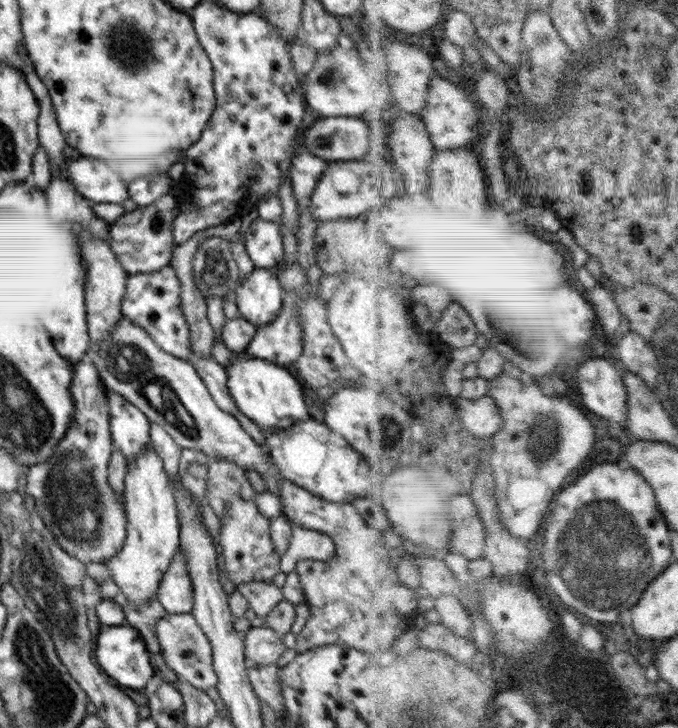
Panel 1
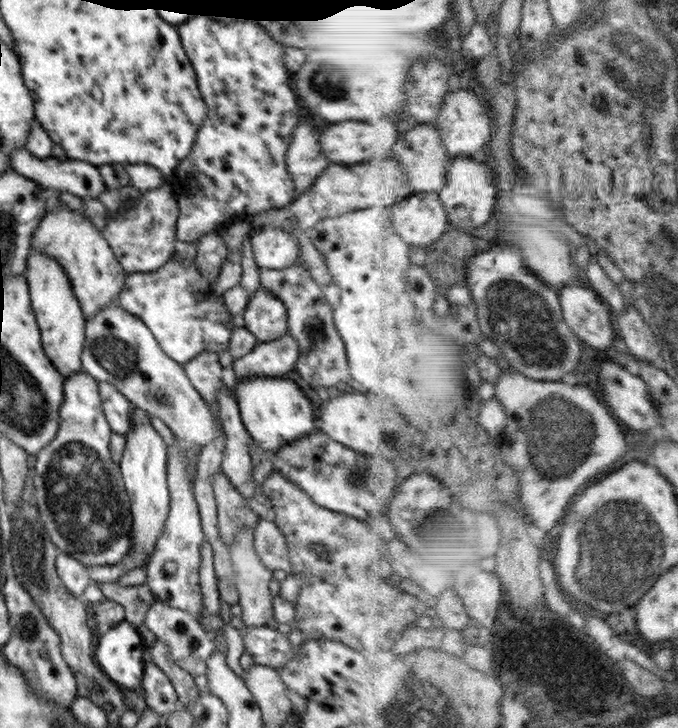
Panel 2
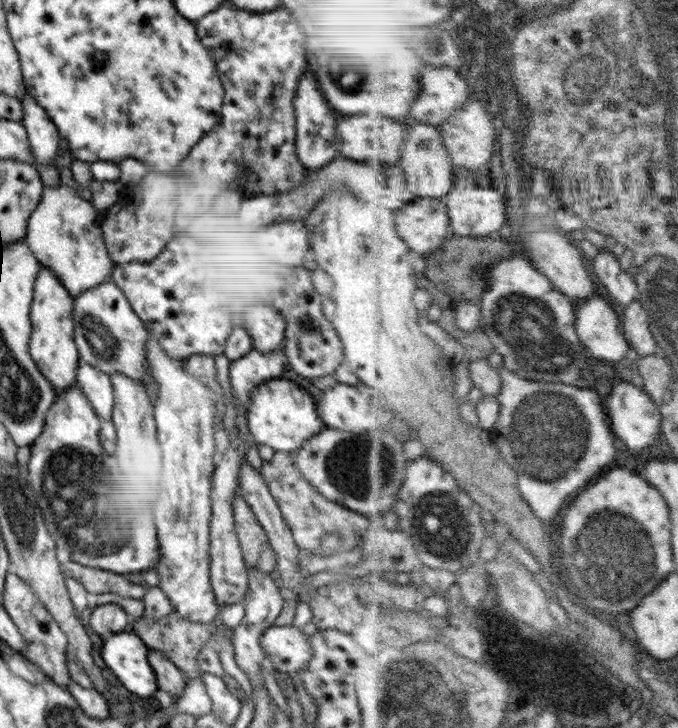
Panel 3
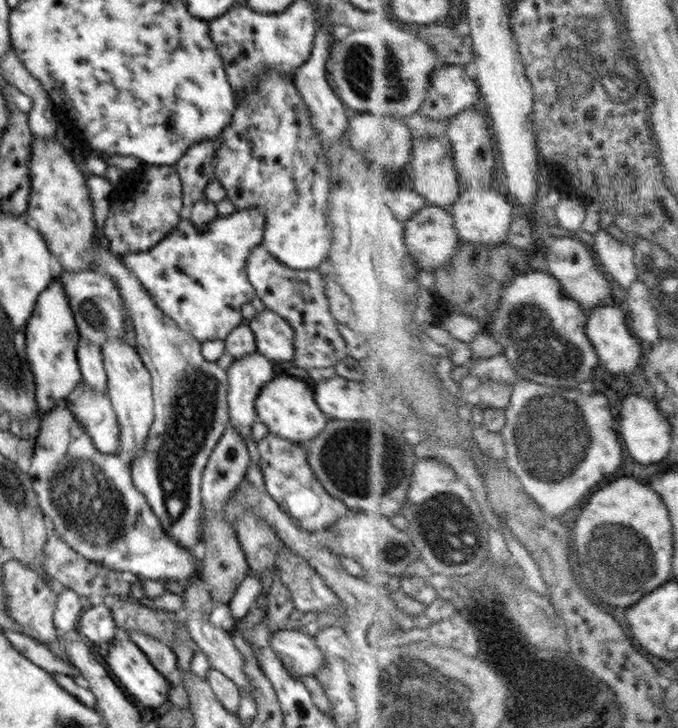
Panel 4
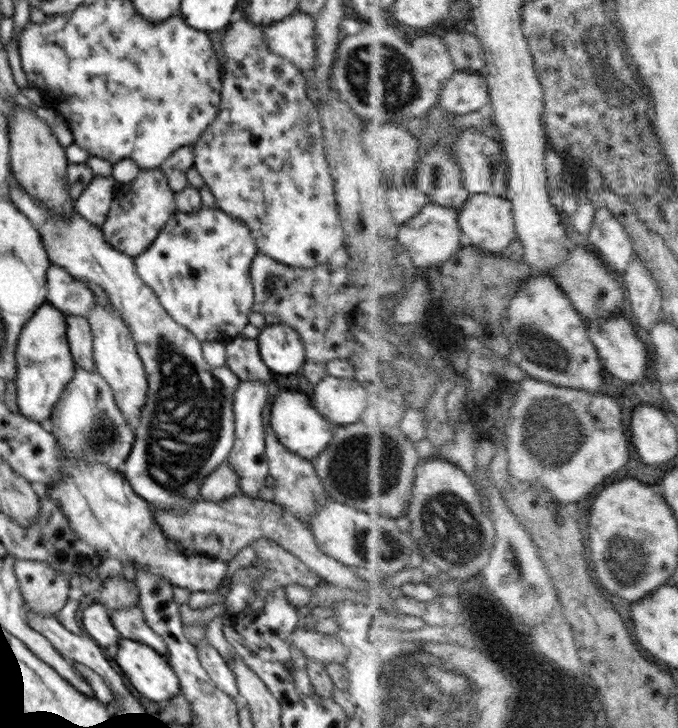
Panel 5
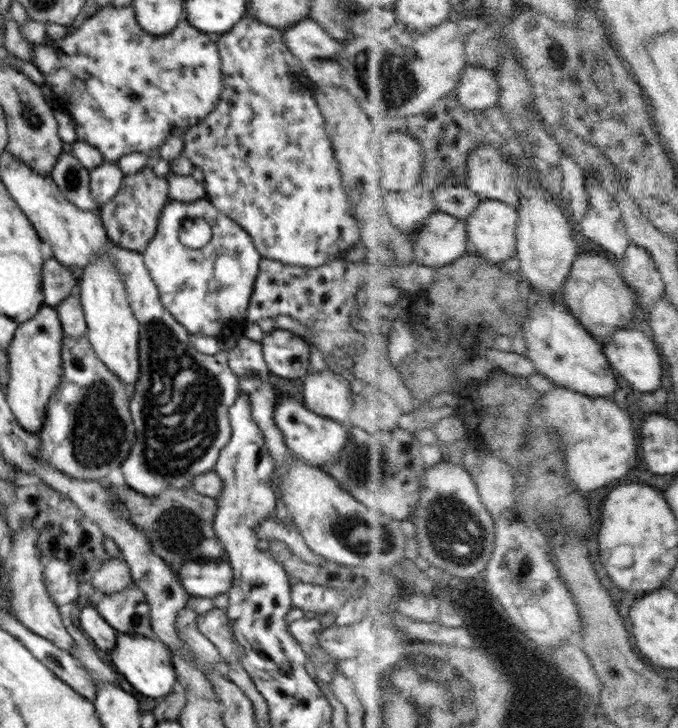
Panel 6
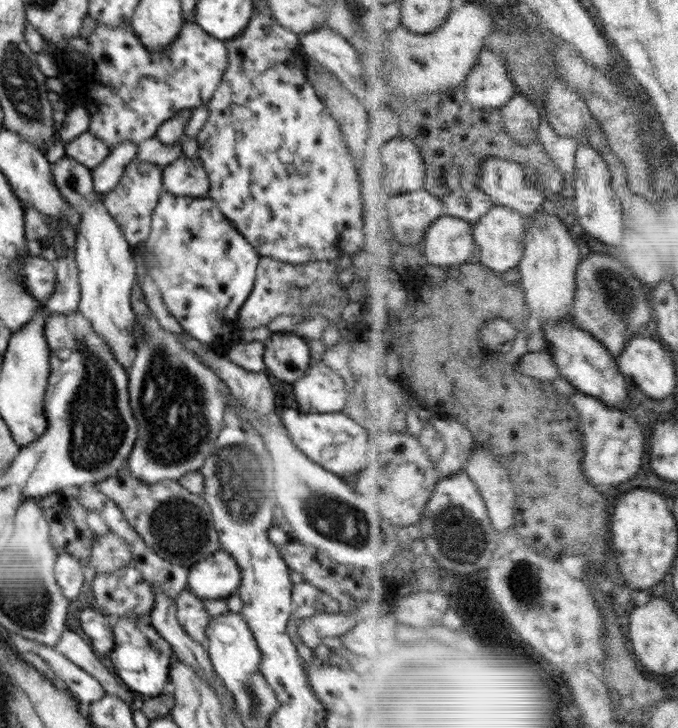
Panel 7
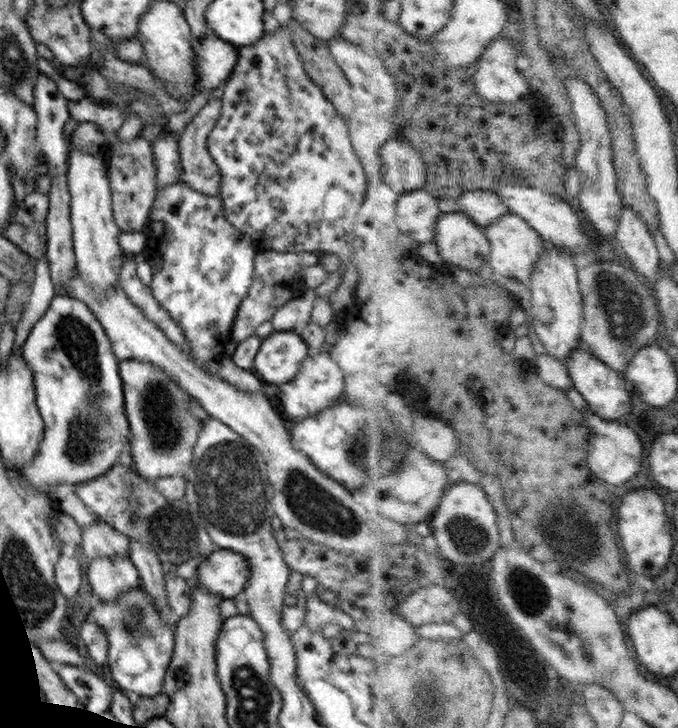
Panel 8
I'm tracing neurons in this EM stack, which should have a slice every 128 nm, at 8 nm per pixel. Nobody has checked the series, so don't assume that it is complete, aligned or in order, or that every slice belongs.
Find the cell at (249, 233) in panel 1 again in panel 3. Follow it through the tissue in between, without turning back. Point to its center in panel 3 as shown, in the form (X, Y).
(286, 243)

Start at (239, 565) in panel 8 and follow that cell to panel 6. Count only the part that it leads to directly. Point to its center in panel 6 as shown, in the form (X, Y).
(209, 579)

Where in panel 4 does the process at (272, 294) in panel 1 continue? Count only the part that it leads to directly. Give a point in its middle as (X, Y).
(274, 337)

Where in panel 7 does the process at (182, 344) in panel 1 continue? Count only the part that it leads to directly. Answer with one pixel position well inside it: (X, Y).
(205, 268)

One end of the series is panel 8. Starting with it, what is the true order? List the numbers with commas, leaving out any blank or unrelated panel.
8, 7, 6, 5, 4, 3, 2, 1

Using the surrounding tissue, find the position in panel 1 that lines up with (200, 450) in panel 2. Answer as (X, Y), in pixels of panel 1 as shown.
(203, 449)

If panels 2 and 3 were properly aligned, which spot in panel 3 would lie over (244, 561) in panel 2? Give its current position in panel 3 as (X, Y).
(252, 562)

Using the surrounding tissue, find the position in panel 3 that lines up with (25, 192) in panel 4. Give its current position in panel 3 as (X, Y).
(20, 201)

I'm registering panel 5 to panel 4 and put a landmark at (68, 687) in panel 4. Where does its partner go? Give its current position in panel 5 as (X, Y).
(74, 684)

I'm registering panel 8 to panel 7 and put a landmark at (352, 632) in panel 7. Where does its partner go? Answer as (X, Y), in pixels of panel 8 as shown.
(355, 628)

